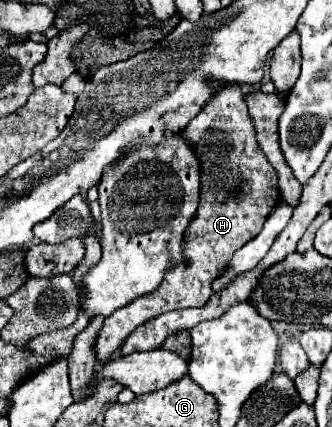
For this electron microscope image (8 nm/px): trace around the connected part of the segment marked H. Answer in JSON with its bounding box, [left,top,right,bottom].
[93,85,281,363]

